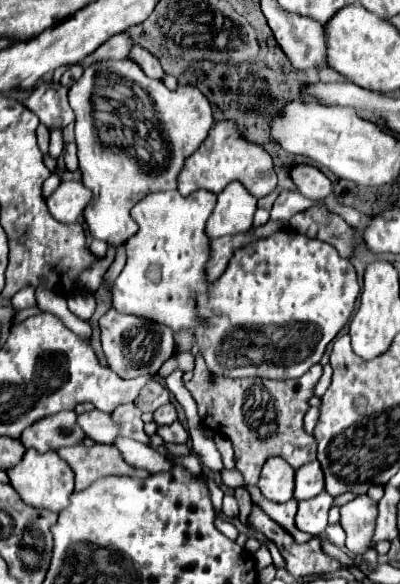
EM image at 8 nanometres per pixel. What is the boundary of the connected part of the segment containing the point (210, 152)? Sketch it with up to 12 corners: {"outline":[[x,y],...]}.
{"outline":[[232,121],[210,129],[178,177],[184,197],[240,181],[274,191],[272,157]]}

